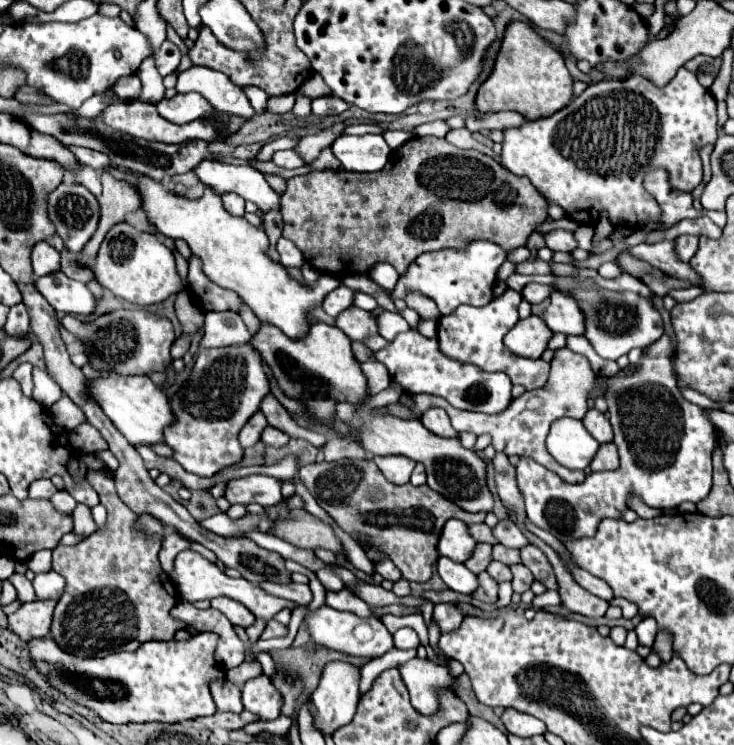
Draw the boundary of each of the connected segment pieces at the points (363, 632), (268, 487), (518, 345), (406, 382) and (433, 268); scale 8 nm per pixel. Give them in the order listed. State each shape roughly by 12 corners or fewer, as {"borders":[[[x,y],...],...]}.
{"borders":[[[330,606],[306,612],[316,644],[366,660],[394,638],[378,618]],[[270,476],[232,478],[230,504],[272,506],[282,500],[280,480]],[[532,316],[516,322],[504,344],[516,356],[542,356],[552,332]],[[398,334],[376,358],[408,394],[498,414],[512,400],[504,372],[440,352],[436,338]],[[476,240],[420,254],[390,300],[416,290],[440,314],[492,300],[506,252]]]}

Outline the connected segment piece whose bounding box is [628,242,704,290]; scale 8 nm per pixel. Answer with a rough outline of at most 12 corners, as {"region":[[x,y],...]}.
{"region":[[672,244],[632,246],[636,258],[700,286],[700,276],[690,264],[678,260]]}

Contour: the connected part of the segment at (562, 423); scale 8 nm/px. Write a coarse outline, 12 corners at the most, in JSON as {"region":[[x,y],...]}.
{"region":[[558,418],[546,446],[570,470],[586,470],[598,450],[582,420]]}

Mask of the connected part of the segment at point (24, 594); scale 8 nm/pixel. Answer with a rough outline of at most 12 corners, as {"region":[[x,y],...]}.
{"region":[[12,574],[20,602],[36,601],[32,582],[24,574]]}

